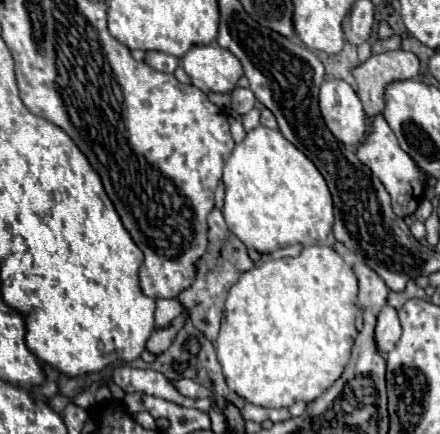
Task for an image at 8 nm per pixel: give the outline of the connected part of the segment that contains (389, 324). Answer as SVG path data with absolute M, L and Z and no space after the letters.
M385 305L377 317L375 327L375 347L381 355L385 355L389 349L395 347L395 343L401 337L401 325L397 319L397 311L389 305Z

